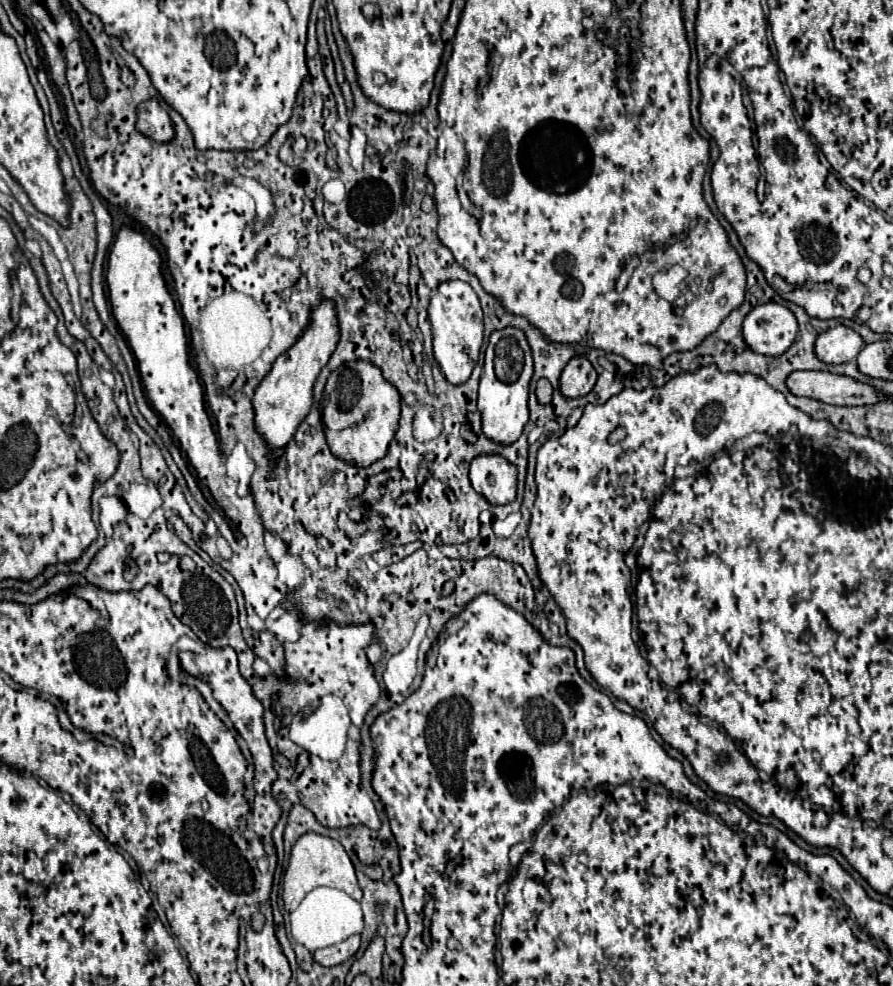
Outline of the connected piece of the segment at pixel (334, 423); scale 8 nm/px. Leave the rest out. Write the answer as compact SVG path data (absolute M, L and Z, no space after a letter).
M357 360L355 364L345 364L327 378L321 400L321 416L327 444L337 458L351 460L357 466L369 466L371 462L383 458L397 432L399 414L401 394L373 362Z

